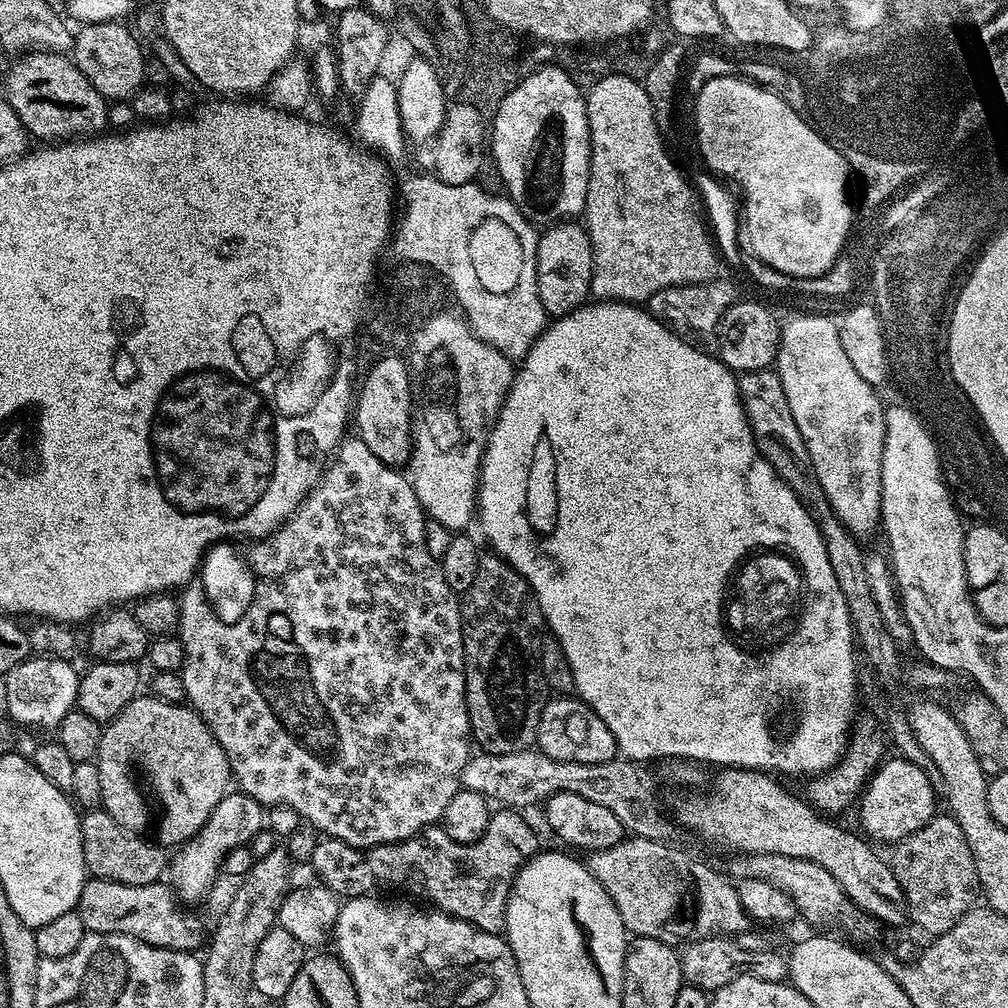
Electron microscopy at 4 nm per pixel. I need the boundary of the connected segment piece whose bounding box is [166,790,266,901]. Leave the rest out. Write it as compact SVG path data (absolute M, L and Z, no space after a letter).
M229 791L227 796L220 799L218 806L199 832L192 839L179 845L177 852L180 853L173 860L171 857L166 868L166 880L171 891L181 901L202 899L207 894L208 887L215 882L216 875L221 875L224 855L235 848L251 845L254 834L261 832L265 824L265 809L256 800L245 792Z

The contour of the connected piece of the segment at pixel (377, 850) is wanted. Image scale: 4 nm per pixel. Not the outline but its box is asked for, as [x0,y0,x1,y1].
[310,806,538,933]

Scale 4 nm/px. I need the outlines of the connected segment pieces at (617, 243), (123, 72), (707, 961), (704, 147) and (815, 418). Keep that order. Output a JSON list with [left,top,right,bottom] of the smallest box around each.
[[582,75,718,305],[72,20,145,102],[680,936,789,994],[696,76,854,276],[775,316,885,538]]

